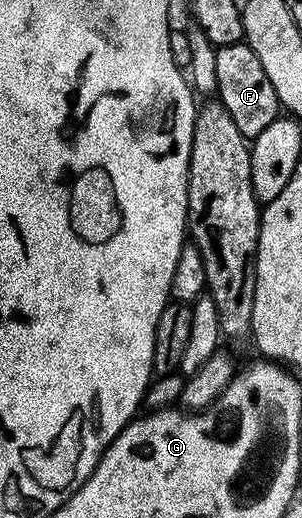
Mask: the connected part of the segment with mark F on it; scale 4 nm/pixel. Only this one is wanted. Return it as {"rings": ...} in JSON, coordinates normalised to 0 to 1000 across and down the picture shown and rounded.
{"rings":[[[811,79],[742,87],[715,97],[715,178],[719,197],[768,218],[768,234],[781,234],[781,249],[818,272],[838,272],[901,241],[901,234],[927,228],[927,201],[914,187],[914,172],[901,172],[901,156],[887,156],[887,141],[874,141],[874,125],[861,125],[861,110],[834,102]]]}

